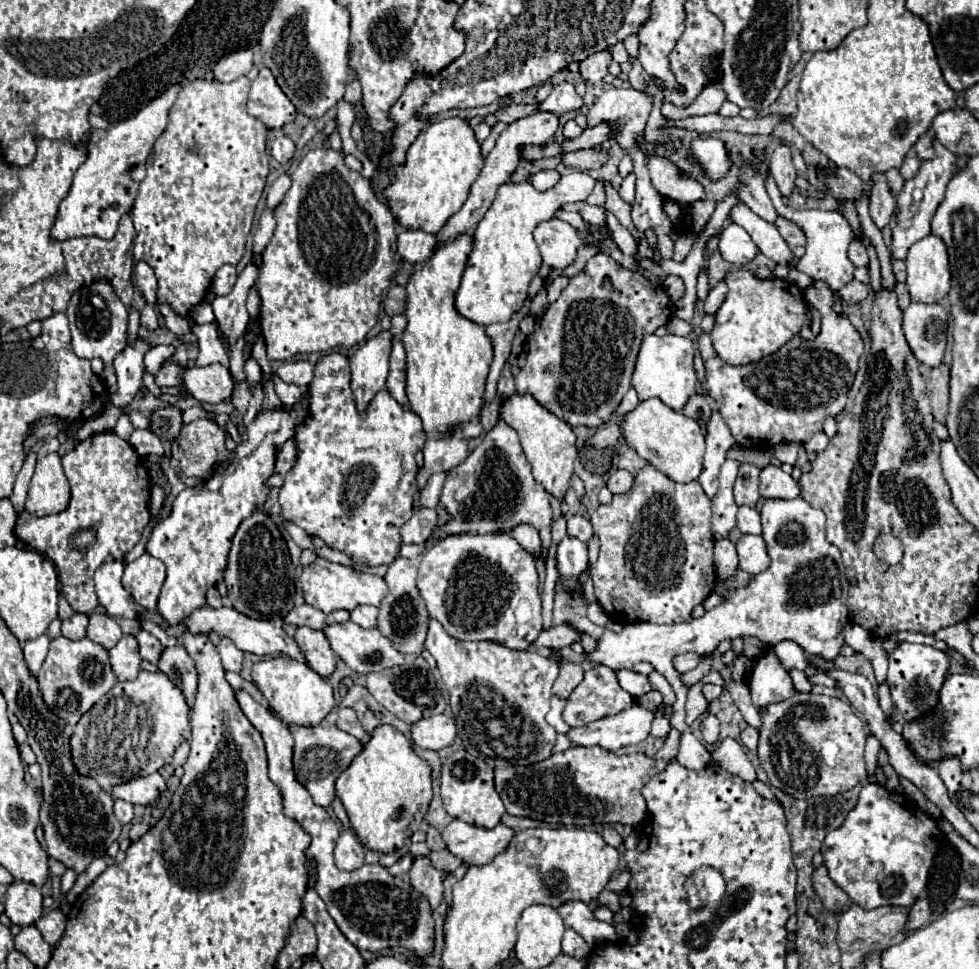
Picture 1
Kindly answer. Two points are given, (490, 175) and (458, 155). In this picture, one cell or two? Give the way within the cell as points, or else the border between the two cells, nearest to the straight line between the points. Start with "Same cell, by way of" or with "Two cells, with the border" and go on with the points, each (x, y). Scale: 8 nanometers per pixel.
Two cells, with the border (434, 234), (464, 205), (472, 183), (474, 183), (478, 175), (480, 175), (480, 171), (484, 168), (485, 158)

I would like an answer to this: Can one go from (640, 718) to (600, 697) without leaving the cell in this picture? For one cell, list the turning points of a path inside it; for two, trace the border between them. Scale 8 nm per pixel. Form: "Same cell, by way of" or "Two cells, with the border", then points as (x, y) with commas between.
Two cells, with the border (571, 728), (587, 725), (602, 719), (602, 717), (616, 715), (616, 713), (632, 707), (636, 701)

